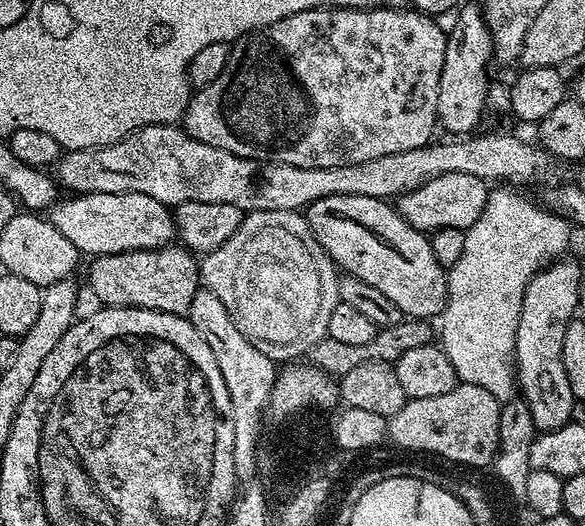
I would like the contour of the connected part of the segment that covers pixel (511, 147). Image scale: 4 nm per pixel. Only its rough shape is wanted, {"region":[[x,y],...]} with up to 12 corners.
{"region":[[150,125],[64,152],[64,190],[303,211],[446,173],[531,185],[556,158],[463,135],[345,167],[253,161]]}

